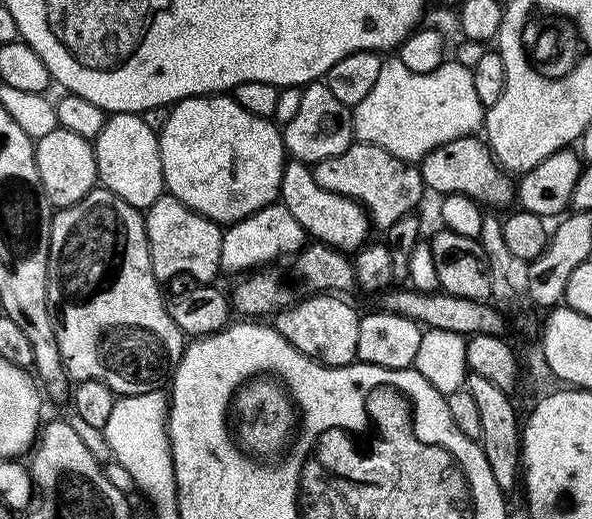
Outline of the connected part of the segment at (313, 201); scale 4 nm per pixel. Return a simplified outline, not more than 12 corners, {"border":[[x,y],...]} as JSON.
{"border":[[286,163],[279,200],[306,237],[356,253],[370,239],[364,208]]}

